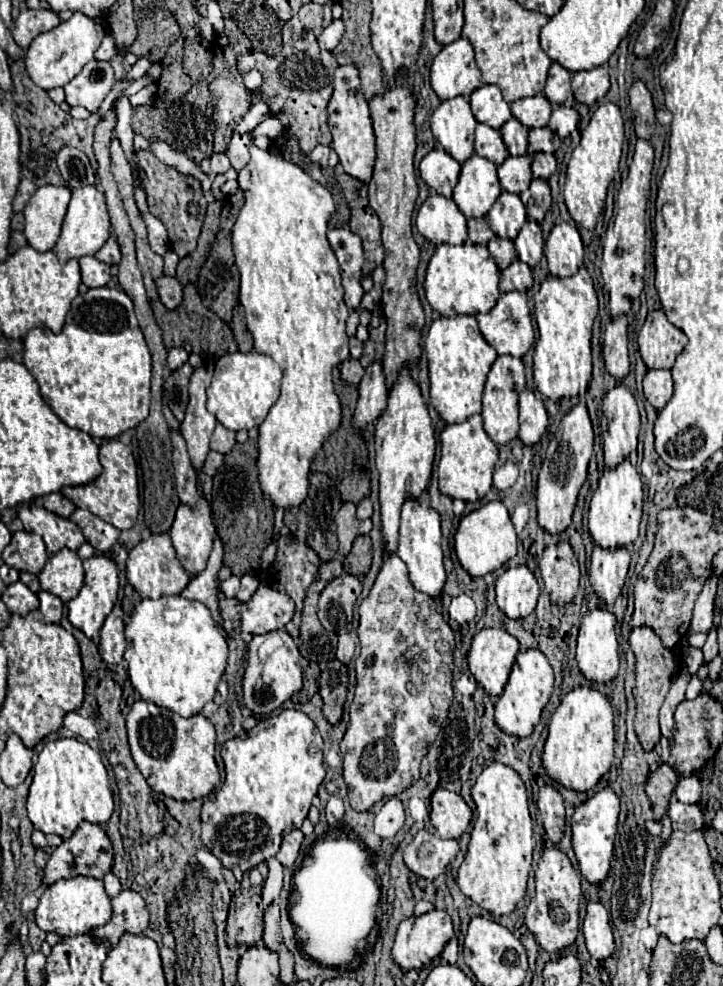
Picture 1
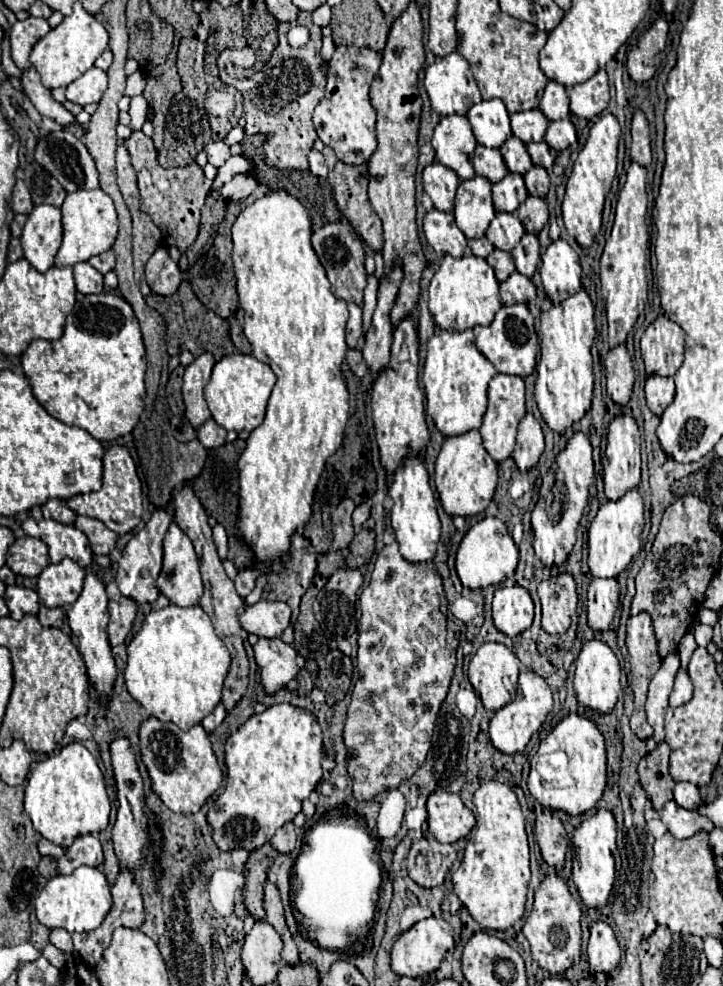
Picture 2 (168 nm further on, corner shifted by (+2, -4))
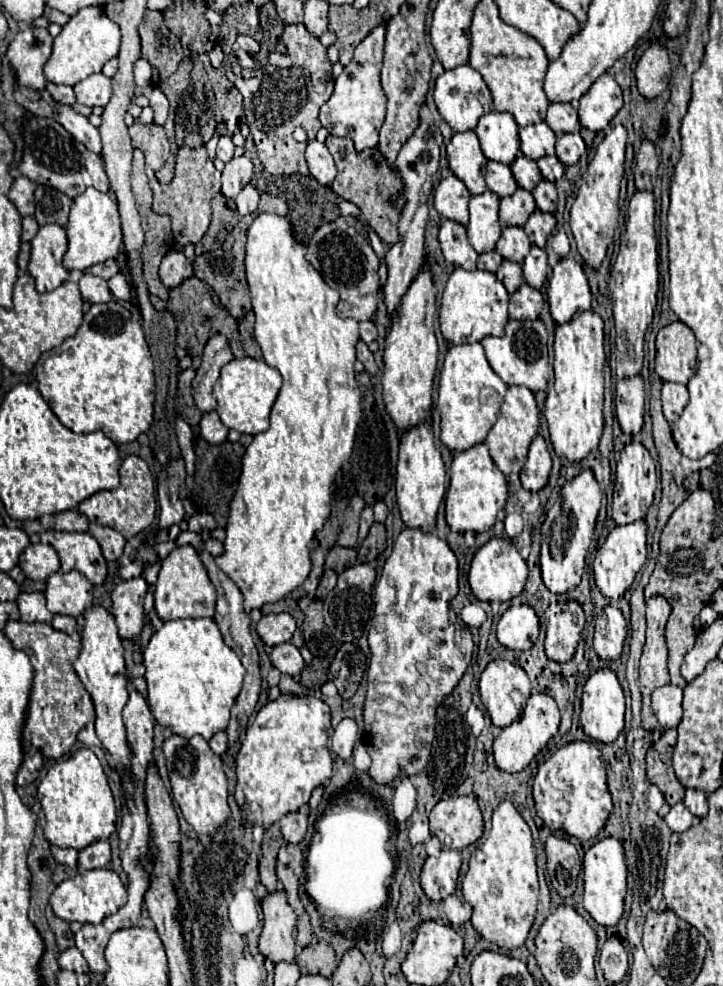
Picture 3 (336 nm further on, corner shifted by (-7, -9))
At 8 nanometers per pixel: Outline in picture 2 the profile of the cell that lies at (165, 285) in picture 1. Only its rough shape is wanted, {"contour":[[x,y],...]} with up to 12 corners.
{"contour":[[159,246],[147,262],[151,290],[175,294],[183,280],[167,246]]}

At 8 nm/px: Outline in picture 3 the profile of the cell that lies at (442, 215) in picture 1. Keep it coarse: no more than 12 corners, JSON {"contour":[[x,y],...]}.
{"contour":[[444,219],[438,241],[448,263],[476,269],[464,225]]}

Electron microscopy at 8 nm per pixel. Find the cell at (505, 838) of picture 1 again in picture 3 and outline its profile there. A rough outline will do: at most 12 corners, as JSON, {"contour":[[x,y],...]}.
{"contour":[[512,801],[494,809],[462,895],[502,949],[536,917],[532,831]]}

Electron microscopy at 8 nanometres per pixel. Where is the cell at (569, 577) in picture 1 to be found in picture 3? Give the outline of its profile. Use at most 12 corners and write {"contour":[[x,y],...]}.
{"contour":[[554,601],[546,655],[572,659],[584,629],[578,601]]}

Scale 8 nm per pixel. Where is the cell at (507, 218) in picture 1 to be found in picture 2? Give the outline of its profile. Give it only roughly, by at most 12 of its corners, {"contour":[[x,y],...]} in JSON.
{"contour":[[499,212],[487,240],[511,252],[525,228],[517,214]]}

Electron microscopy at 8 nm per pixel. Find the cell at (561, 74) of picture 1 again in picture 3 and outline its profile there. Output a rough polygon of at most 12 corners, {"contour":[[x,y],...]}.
{"contour":[[550,103],[546,123],[556,135],[582,127],[572,103]]}

